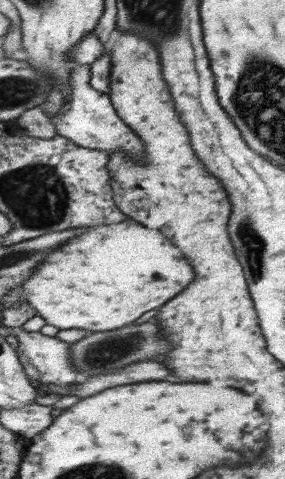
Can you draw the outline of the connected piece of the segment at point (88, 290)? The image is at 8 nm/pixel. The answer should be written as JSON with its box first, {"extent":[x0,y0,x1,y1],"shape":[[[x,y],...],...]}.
{"extent":[24,221,196,331],"shape":[[[122,221],[118,225],[102,225],[96,229],[90,229],[88,233],[70,239],[62,249],[54,251],[38,269],[38,273],[24,283],[26,299],[32,303],[38,313],[48,321],[48,325],[54,325],[61,330],[88,329],[90,331],[112,331],[120,329],[128,323],[134,323],[140,319],[146,311],[158,309],[170,299],[174,299],[178,293],[182,293],[196,277],[194,267],[184,257],[184,253],[166,239],[160,231],[148,229],[144,225],[134,225]]]}

